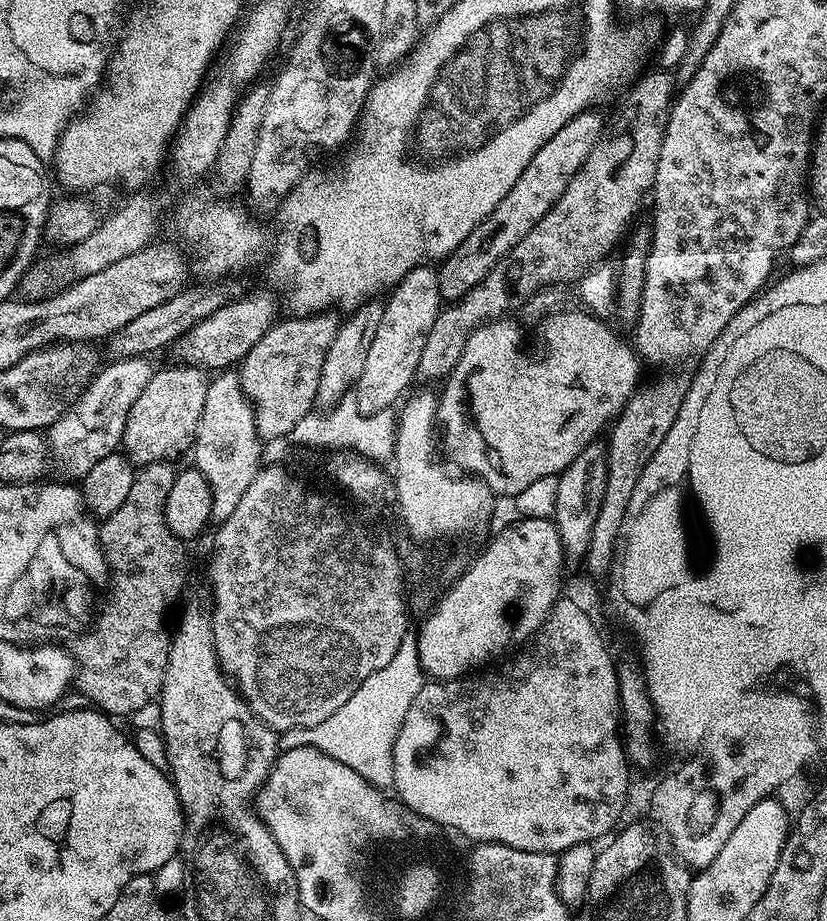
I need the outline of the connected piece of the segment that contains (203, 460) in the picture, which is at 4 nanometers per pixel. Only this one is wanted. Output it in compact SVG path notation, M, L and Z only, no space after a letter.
M224 370L219 374L213 375L208 382L206 390L206 406L202 406L202 418L198 418L196 427L196 438L190 449L191 455L196 455L194 467L201 472L210 482L212 491L212 519L217 525L224 524L230 514L234 514L234 509L238 502L242 502L242 494L246 494L250 482L260 472L262 461L260 461L260 447L262 441L258 434L256 425L256 409L250 401L248 395L242 390L242 382L239 375L232 370Z

